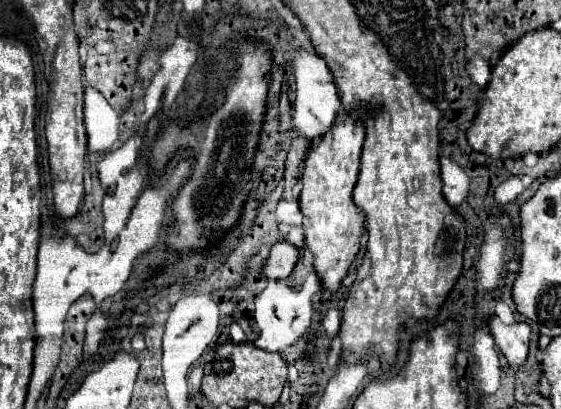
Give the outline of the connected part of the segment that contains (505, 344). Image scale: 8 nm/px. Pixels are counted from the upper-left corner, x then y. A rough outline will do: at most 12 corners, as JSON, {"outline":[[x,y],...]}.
{"outline":[[491,315],[487,327],[495,345],[517,367],[529,351],[531,327],[505,325]]}

